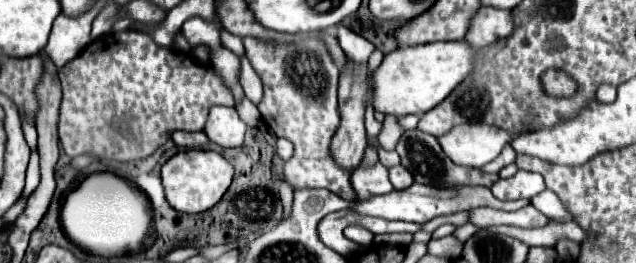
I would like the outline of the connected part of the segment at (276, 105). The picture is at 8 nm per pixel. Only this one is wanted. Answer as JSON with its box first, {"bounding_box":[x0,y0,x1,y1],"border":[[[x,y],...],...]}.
{"bounding_box":[244,38,356,200],"border":[[[244,38],[244,46],[246,56],[264,82],[264,98],[258,104],[258,110],[266,126],[276,136],[288,138],[294,144],[294,156],[284,166],[284,180],[292,188],[328,188],[340,198],[352,200],[356,194],[350,184],[350,172],[338,168],[328,152],[330,140],[340,122],[336,102],[340,70],[334,66],[324,44],[316,38],[306,38],[290,46],[276,46]]]}

